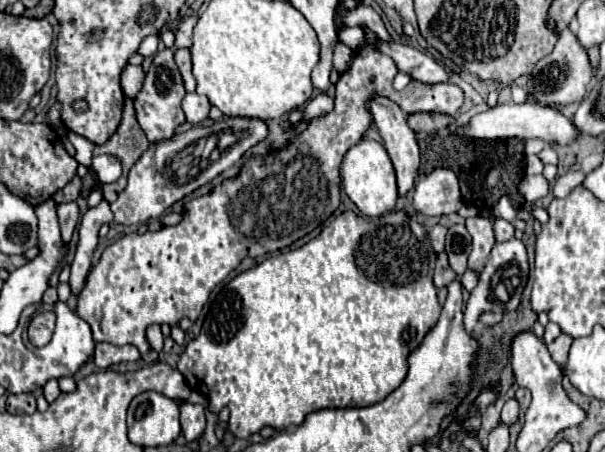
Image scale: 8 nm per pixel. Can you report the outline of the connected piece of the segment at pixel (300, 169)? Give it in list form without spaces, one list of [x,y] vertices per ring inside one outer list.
[[[361,27],[365,33],[365,45],[355,51],[351,67],[341,73],[335,85],[335,107],[331,113],[315,117],[307,123],[305,131],[301,131],[295,139],[285,143],[281,149],[271,151],[269,155],[253,155],[245,159],[237,177],[225,179],[215,185],[211,193],[191,199],[183,207],[181,223],[175,227],[163,227],[159,231],[147,231],[143,235],[129,233],[109,245],[99,261],[89,269],[85,287],[77,297],[77,313],[85,319],[93,331],[95,343],[111,343],[111,345],[135,345],[145,363],[155,363],[157,353],[147,341],[147,327],[151,325],[175,325],[181,317],[189,317],[195,321],[207,303],[215,285],[219,285],[227,275],[241,263],[245,257],[257,257],[265,253],[273,253],[289,247],[297,239],[311,233],[319,227],[337,207],[339,207],[339,191],[341,177],[339,165],[347,153],[347,149],[363,139],[367,129],[373,127],[373,115],[367,111],[367,101],[373,97],[387,97],[397,103],[405,115],[413,113],[445,113],[455,117],[463,105],[463,91],[453,83],[421,83],[411,81],[403,91],[393,89],[393,79],[397,75],[395,61],[381,53],[375,47],[379,39],[369,27]]]

